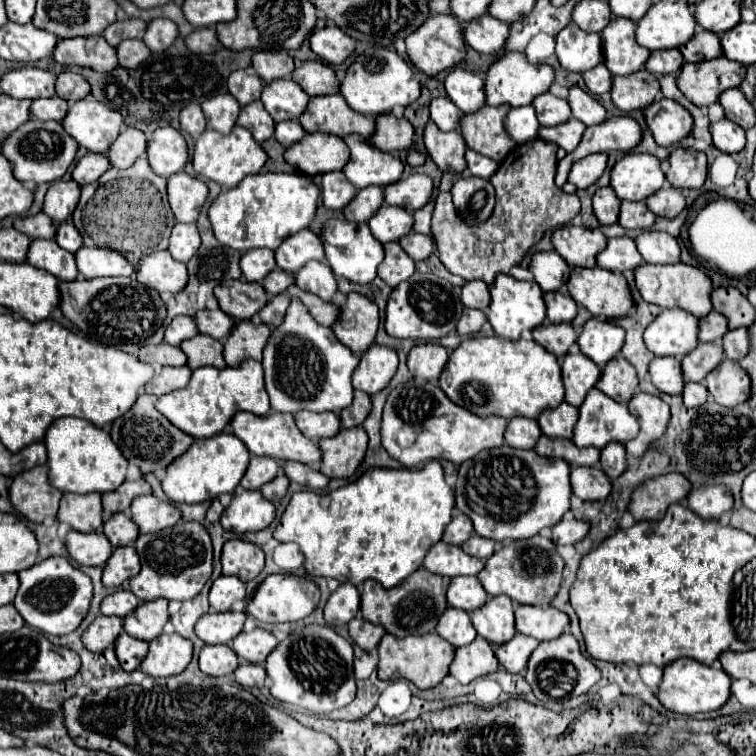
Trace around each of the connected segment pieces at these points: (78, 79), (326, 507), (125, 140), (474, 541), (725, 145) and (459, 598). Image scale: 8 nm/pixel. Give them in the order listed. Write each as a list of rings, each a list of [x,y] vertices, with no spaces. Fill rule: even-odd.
[[[63,71],[57,75],[55,89],[57,89],[57,97],[65,99],[67,103],[79,101],[89,95],[89,83],[85,81],[85,77],[71,71]]]
[[[429,461],[421,469],[369,467],[359,479],[327,495],[317,495],[313,491],[293,493],[279,525],[273,531],[273,537],[281,543],[293,541],[299,545],[305,555],[305,569],[309,575],[333,577],[339,583],[351,585],[361,585],[367,579],[375,579],[383,587],[391,589],[421,567],[429,547],[441,539],[447,523],[451,521],[453,507],[455,497],[443,479],[443,467],[439,461]]]
[[[129,127],[119,133],[119,139],[115,139],[115,143],[111,143],[111,147],[107,149],[107,159],[111,161],[113,167],[127,169],[145,153],[145,149],[147,149],[145,133]]]
[[[471,535],[471,537],[467,539],[467,543],[461,545],[461,549],[463,549],[465,553],[469,553],[469,555],[473,555],[473,557],[479,557],[479,559],[489,559],[489,557],[493,555],[493,551],[495,551],[493,547],[495,547],[495,541],[483,539],[483,537],[479,537],[479,535]]]
[[[729,119],[711,121],[713,145],[723,153],[737,153],[745,147],[745,131]]]
[[[455,577],[447,587],[447,603],[449,607],[457,607],[463,611],[473,611],[487,601],[487,593],[483,591],[477,577]]]

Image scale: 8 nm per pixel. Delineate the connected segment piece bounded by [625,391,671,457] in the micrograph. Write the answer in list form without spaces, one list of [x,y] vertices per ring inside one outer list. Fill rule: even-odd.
[[[635,393],[629,399],[629,411],[639,421],[639,435],[625,443],[629,457],[641,457],[649,445],[659,439],[669,423],[669,405],[661,401],[657,395]]]

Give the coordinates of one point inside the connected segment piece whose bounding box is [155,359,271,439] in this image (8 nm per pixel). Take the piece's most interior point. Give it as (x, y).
(204, 408)

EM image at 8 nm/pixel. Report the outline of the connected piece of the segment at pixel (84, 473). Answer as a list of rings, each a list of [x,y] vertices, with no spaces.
[[[55,419],[47,429],[43,443],[47,447],[49,483],[63,493],[107,493],[115,491],[125,481],[127,459],[105,429],[99,429],[85,419]]]

